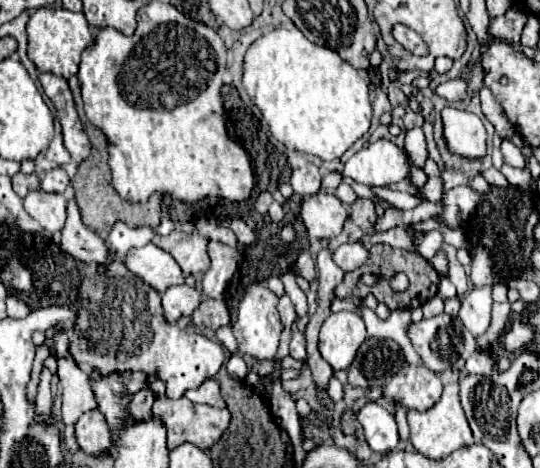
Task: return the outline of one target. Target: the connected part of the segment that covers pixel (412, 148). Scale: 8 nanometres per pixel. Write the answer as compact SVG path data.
M412 128L406 132L406 146L404 146L408 158L412 164L416 166L424 166L426 158L428 158L428 150L426 150L426 138L422 128Z

